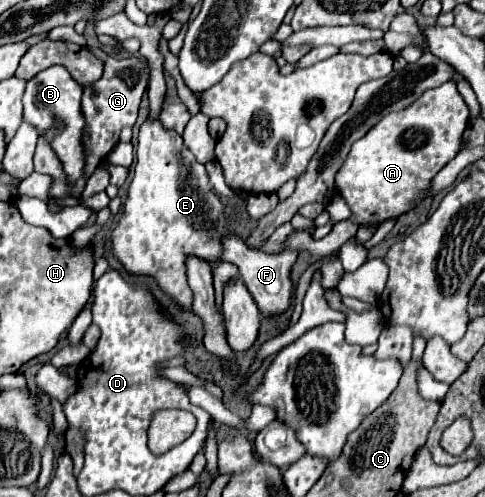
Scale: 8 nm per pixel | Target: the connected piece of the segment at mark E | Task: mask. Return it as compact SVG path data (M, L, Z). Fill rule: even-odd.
M158 117L146 119L138 131L136 167L134 167L134 179L128 189L128 199L124 203L124 217L120 219L118 227L112 233L114 255L122 261L122 265L130 273L152 275L158 281L158 285L176 299L180 307L190 309L192 291L188 289L188 283L186 283L184 257L192 253L194 257L204 257L212 263L218 261L220 233L224 233L224 229L228 229L228 223L224 217L224 205L220 197L214 195L204 165L198 163L196 157L192 157L188 147L184 147L182 135L178 135L172 129L166 129Z

